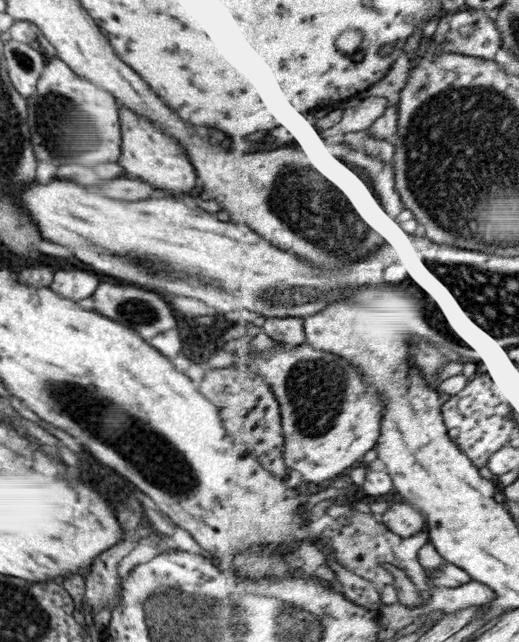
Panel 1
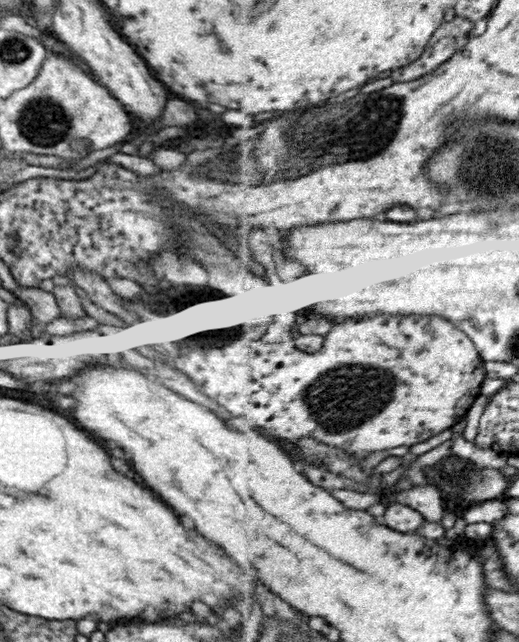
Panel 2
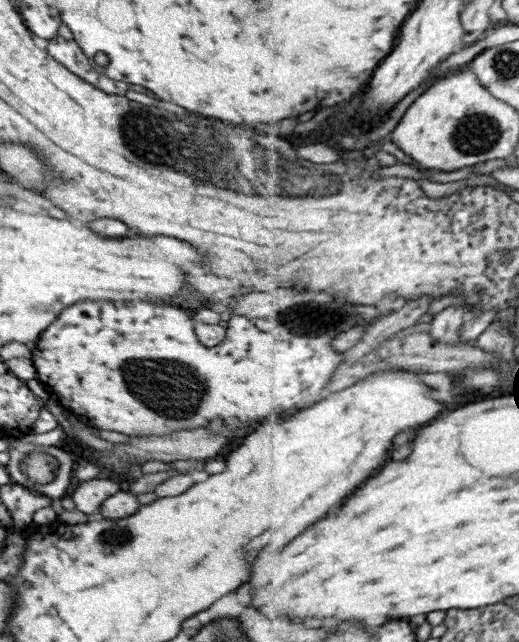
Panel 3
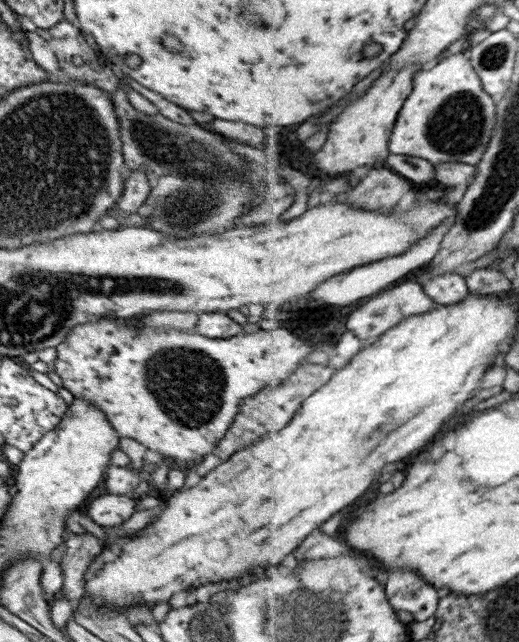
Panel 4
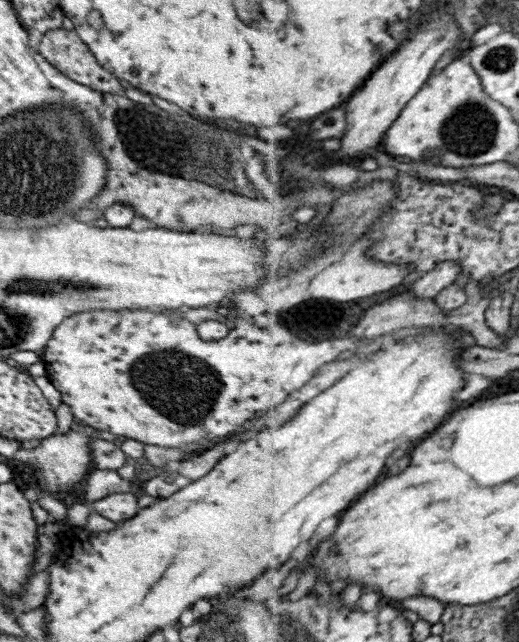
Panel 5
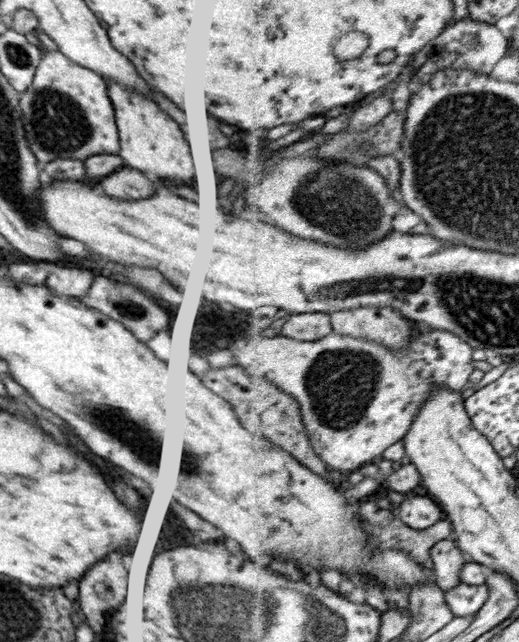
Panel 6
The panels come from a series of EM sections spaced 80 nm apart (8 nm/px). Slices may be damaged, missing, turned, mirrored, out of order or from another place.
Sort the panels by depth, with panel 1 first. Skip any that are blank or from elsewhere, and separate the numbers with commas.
1, 6, 4, 5, 2, 3

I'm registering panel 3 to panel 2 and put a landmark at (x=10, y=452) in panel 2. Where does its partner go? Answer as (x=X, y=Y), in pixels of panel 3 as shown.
(x=509, y=445)

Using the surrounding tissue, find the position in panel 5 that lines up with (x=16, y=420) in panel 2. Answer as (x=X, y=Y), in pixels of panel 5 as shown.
(x=503, y=414)

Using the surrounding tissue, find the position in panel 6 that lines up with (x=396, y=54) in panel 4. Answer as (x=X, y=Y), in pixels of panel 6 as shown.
(x=113, y=53)

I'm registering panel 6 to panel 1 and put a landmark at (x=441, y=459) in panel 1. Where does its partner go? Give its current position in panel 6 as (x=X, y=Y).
(x=462, y=453)

